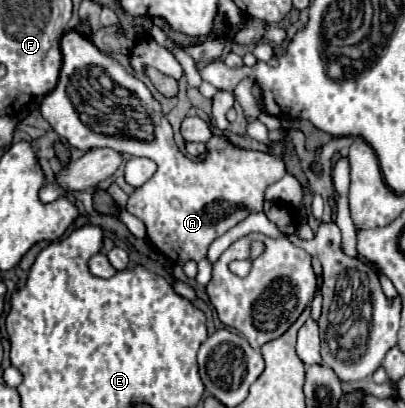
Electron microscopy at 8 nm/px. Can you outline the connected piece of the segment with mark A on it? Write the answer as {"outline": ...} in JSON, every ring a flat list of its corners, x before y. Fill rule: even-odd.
{"outline":[[71,30,61,40,63,66,59,74,59,82,51,94,45,96,41,104,43,118,51,124,51,128,59,134,59,138,67,140,71,146,79,150,91,148,111,148,125,156,147,156,157,164,157,172,149,180,147,186,137,188,127,202,127,212,141,218,147,226,149,242,171,262,183,266,187,260,201,260,207,256,207,248,235,224,245,220,253,212,263,210,263,192,269,184,277,182,285,176,285,164,281,158,267,152,253,152,243,148,233,148,225,138,213,136,207,142,207,154,203,160,185,158,171,132,171,124,161,112,161,104,151,96,149,88,129,74,113,56,103,54,91,40,83,38,79,32]]}

